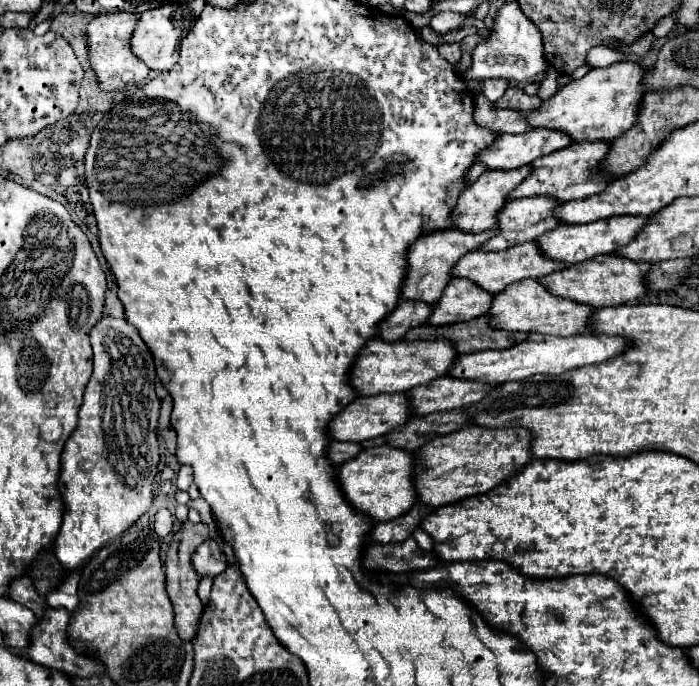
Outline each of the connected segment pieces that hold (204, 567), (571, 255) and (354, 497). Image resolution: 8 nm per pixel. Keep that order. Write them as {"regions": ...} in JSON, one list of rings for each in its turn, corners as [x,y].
{"regions":[[[[204,541],[194,551],[192,565],[198,571],[198,575],[202,575],[202,577],[216,577],[228,567],[224,553],[220,551],[218,543],[214,543],[214,541]]],[[[632,215],[600,219],[590,225],[562,225],[562,227],[556,227],[556,231],[546,231],[546,235],[542,235],[542,239],[536,239],[536,243],[542,255],[550,259],[558,259],[560,263],[572,265],[602,253],[612,253],[616,247],[630,243],[642,231],[642,225],[646,225],[646,217],[632,217]]],[[[378,445],[362,449],[360,455],[354,459],[338,465],[338,483],[342,483],[342,493],[350,503],[354,503],[356,511],[362,511],[368,519],[378,521],[390,521],[394,517],[400,517],[416,503],[416,491],[414,491],[414,459],[412,453],[394,449],[390,445]]]]}

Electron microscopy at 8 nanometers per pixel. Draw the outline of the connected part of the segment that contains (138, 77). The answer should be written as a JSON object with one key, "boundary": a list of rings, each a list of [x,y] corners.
{"boundary":[[[112,13],[112,15],[98,15],[86,25],[88,33],[88,59],[90,67],[98,77],[100,91],[124,91],[132,85],[142,85],[148,77],[150,69],[132,55],[130,51],[130,37],[138,23],[134,13]]]}

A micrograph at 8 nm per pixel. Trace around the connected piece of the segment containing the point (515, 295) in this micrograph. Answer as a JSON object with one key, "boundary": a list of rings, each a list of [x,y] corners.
{"boundary":[[[524,279],[518,283],[512,283],[510,287],[506,287],[506,291],[500,291],[498,295],[494,295],[492,305],[490,305],[490,321],[488,325],[492,329],[504,329],[504,331],[520,331],[520,333],[542,333],[542,335],[580,335],[588,325],[588,319],[592,315],[592,307],[574,303],[570,299],[562,299],[562,297],[554,297],[552,293],[548,293],[538,279]]]}

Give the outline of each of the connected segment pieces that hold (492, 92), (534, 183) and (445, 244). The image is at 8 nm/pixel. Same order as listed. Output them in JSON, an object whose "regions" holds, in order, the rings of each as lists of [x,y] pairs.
{"regions":[[[[484,79],[478,93],[484,95],[486,99],[490,99],[490,101],[498,101],[506,93],[508,87],[510,87],[510,83],[506,79]]],[[[604,141],[598,143],[572,143],[564,149],[558,149],[550,155],[532,161],[532,173],[514,189],[510,191],[508,199],[520,197],[550,197],[558,203],[566,203],[572,199],[586,199],[590,195],[600,193],[612,179],[604,177],[598,171],[598,163],[606,157],[610,145]]],[[[446,229],[446,231],[436,231],[436,233],[428,233],[418,237],[410,249],[408,249],[408,257],[406,257],[406,277],[402,283],[402,299],[404,301],[424,301],[424,303],[436,303],[440,299],[440,293],[444,291],[446,283],[450,281],[450,273],[452,267],[456,265],[456,261],[478,249],[482,243],[486,243],[496,231],[482,231],[482,233],[462,233],[458,229]]]]}

